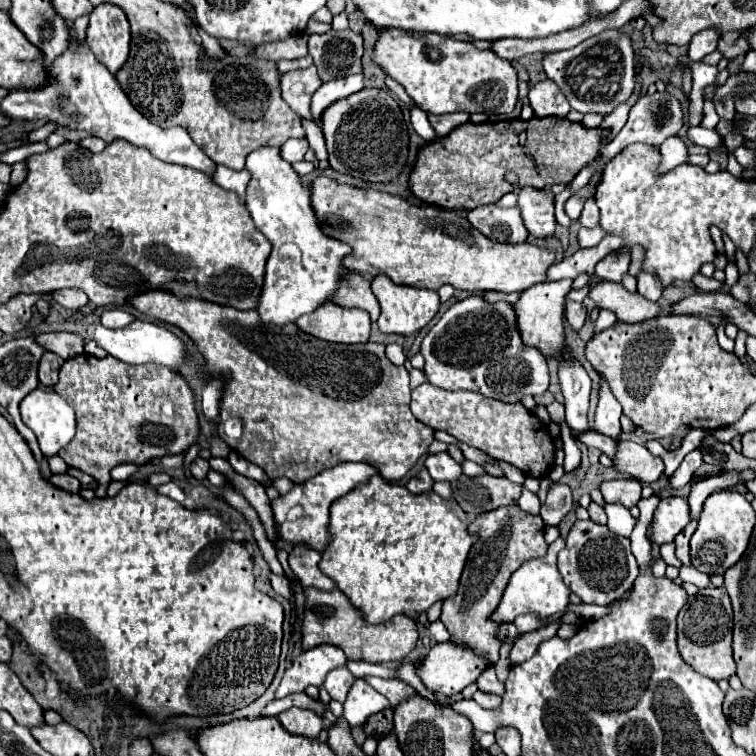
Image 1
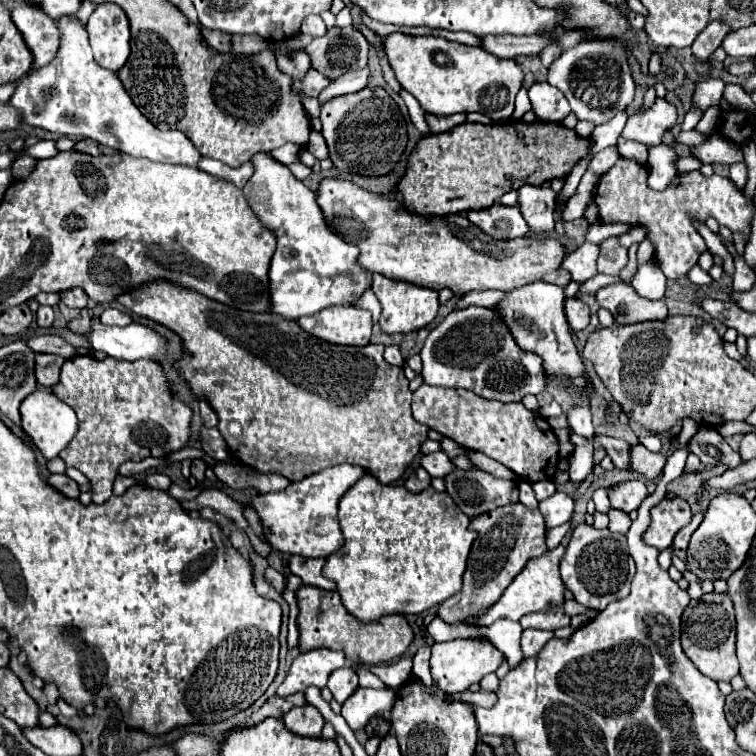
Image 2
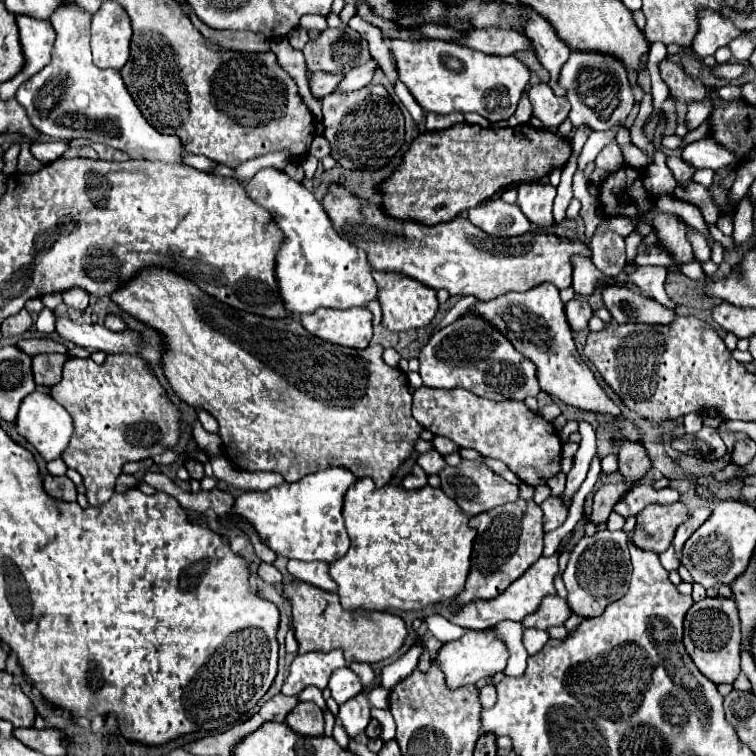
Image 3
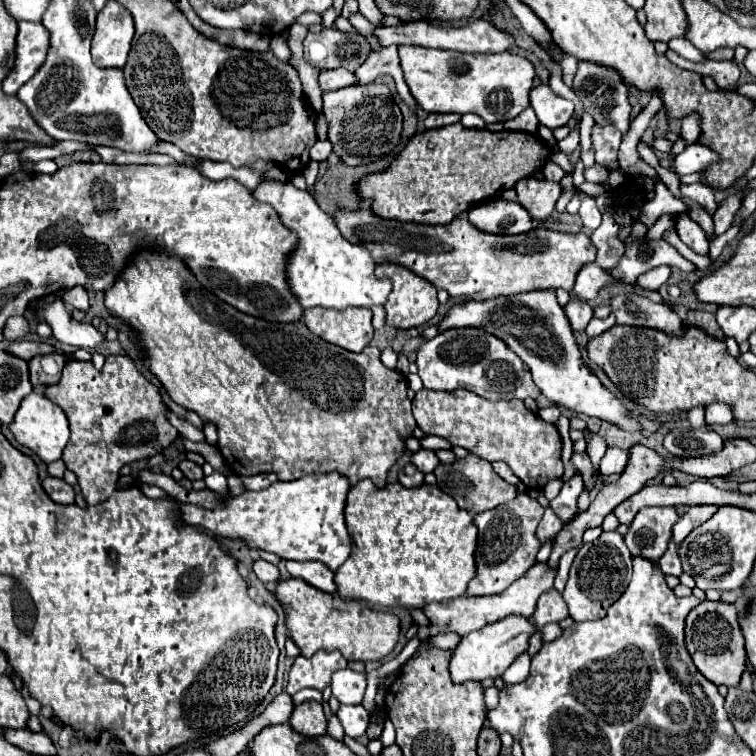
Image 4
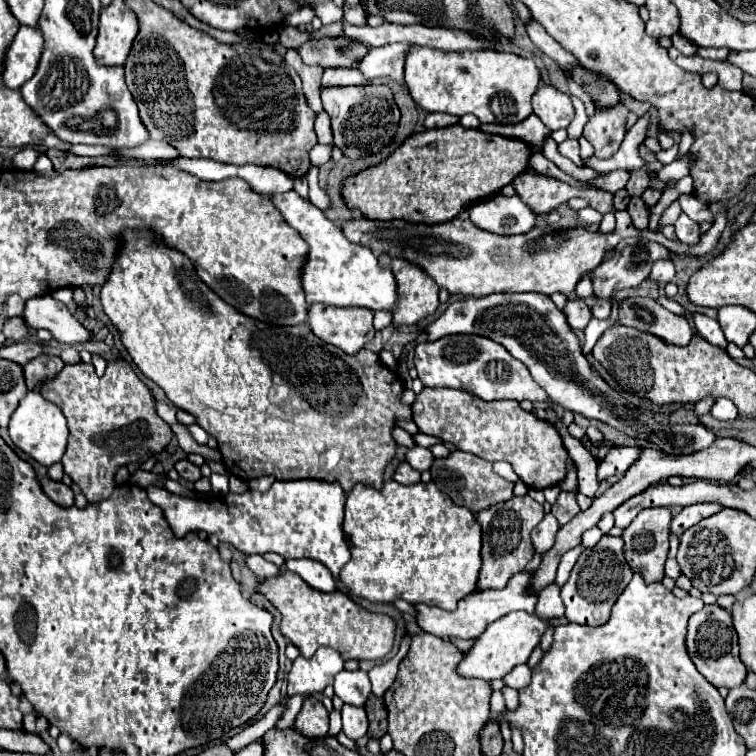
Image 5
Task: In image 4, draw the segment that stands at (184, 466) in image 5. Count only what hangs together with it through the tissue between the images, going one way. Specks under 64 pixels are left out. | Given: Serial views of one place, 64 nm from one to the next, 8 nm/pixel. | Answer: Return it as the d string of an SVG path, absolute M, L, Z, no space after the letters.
M182 460L182 462L178 464L178 468L180 468L180 472L182 472L188 480L202 480L202 478L204 478L202 468L200 468L198 464L190 462L190 460Z

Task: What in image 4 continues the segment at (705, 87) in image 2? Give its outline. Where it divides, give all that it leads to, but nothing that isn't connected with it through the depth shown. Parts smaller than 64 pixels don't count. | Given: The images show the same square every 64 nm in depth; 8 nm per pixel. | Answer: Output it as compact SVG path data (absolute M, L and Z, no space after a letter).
M692 114L682 120L682 138L684 138L686 146L690 146L698 140L698 136L700 136L700 116Z

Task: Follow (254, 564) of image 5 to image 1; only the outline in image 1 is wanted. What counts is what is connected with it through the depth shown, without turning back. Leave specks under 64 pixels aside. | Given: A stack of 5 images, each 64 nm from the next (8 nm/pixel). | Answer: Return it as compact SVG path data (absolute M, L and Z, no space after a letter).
M270 574L270 584L274 588L274 592L282 598L290 598L290 586L288 586L288 578L286 576L278 576L278 574Z

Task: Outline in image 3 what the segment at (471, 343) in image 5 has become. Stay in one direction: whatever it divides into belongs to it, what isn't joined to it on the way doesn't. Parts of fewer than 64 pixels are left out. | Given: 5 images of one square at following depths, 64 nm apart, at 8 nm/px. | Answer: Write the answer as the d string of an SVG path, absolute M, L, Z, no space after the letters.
M464 316L464 320L456 320L432 334L418 360L422 364L424 386L428 388L466 388L488 400L524 400L540 392L536 366L524 360L496 328L484 324L478 316Z

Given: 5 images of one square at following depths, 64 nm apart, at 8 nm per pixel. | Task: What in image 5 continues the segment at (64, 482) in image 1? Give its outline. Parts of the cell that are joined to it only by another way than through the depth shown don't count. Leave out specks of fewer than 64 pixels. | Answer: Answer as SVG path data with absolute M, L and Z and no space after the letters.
M48 476L40 480L40 486L42 486L44 494L46 494L52 502L56 502L56 504L60 504L60 506L64 506L64 508L68 508L68 506L74 504L74 494L72 494L70 486L66 486L66 484L62 484L62 482L54 482L54 480L50 480Z

